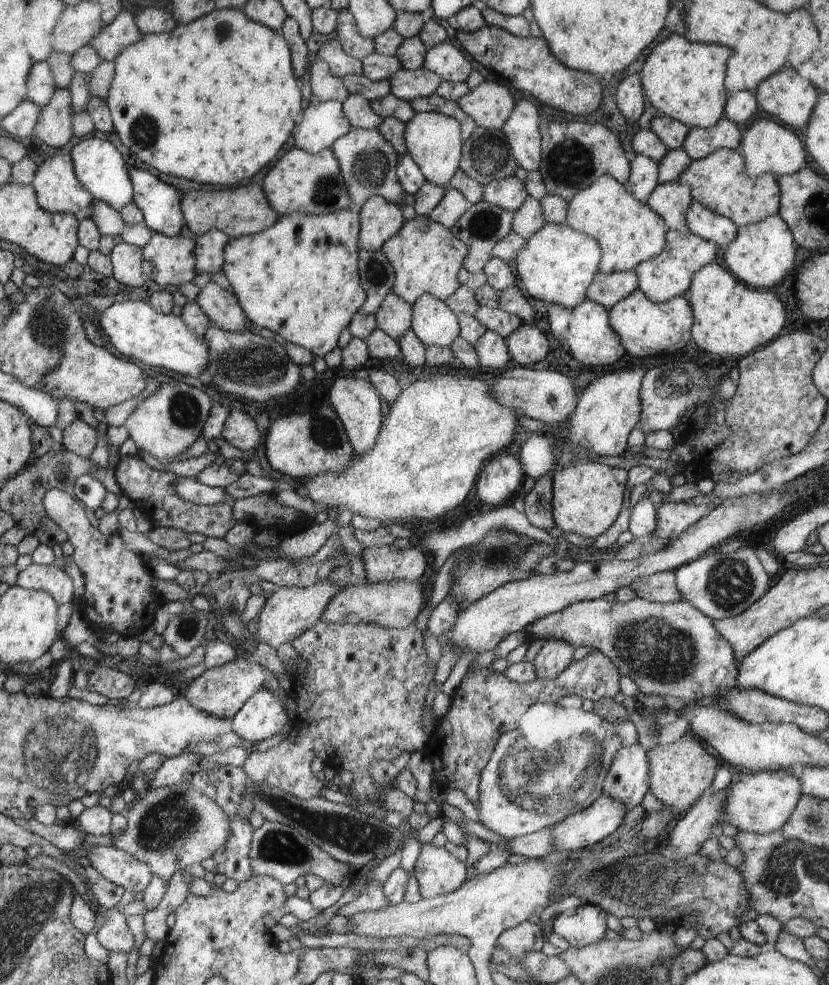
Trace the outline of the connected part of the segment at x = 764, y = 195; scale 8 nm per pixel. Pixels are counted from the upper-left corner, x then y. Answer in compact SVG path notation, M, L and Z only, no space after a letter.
M718 149L711 155L693 160L682 171L678 182L689 184L693 200L713 209L725 217L730 217L739 226L757 223L775 215L781 208L781 187L772 173L751 177L745 171L745 157L737 149Z

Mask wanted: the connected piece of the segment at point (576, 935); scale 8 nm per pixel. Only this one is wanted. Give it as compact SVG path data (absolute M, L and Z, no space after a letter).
M582 904L554 917L554 933L573 948L598 943L606 932L606 912L592 904Z

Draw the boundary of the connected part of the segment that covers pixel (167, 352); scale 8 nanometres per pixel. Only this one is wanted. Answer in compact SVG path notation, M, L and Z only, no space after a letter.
M148 300L115 302L100 314L100 328L108 336L110 344L131 360L192 378L200 378L210 363L209 344L206 344L204 337L190 330L181 316L161 313Z

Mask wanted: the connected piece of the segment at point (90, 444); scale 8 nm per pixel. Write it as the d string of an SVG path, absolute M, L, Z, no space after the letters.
M79 418L63 429L62 436L64 438L60 447L81 458L89 459L98 444L98 434L95 428Z

